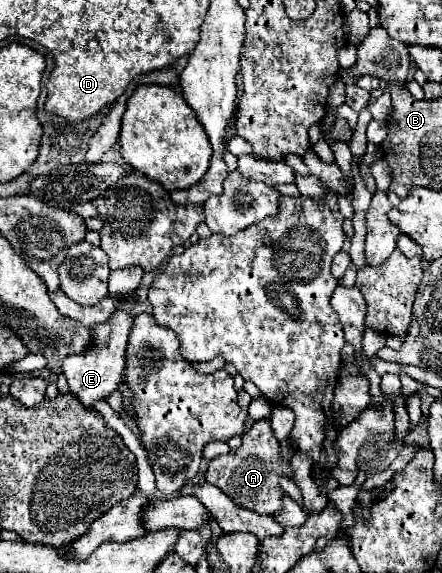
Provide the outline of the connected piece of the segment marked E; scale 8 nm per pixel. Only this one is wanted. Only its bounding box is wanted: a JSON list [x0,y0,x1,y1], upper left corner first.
[62,292,134,408]

